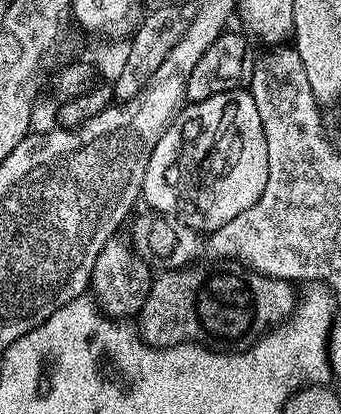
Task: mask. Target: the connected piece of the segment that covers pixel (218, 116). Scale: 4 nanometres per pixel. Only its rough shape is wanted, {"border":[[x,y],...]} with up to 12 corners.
{"border":[[251,91],[189,103],[146,166],[151,211],[211,234],[266,190]]}

